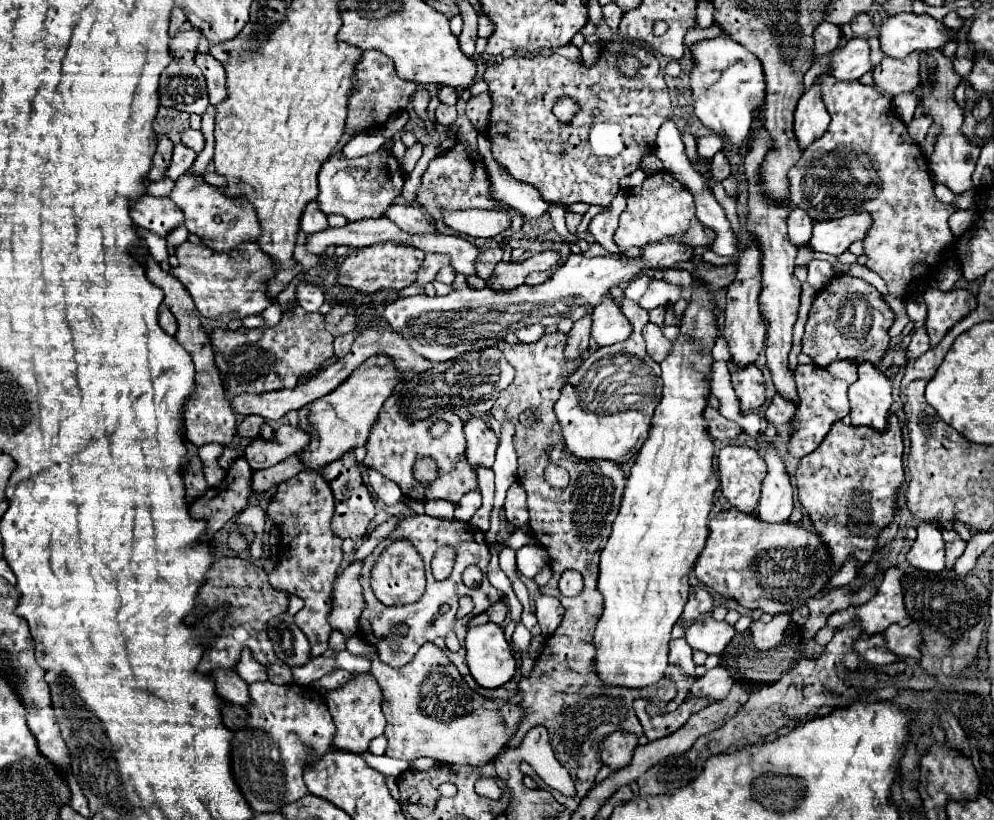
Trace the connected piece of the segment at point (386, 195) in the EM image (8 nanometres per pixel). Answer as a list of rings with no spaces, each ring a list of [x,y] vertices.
[[[378,150],[364,158],[352,160],[336,152],[328,160],[322,164],[318,174],[320,194],[316,198],[320,210],[326,214],[342,214],[350,222],[362,218],[380,218],[404,186],[404,172],[396,158],[386,150]]]

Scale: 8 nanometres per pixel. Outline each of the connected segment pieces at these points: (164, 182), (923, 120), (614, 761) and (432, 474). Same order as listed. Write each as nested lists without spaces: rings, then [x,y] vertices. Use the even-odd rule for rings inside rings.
[[[164,176],[160,182],[150,182],[150,184],[148,184],[148,194],[156,196],[156,198],[164,198],[164,196],[170,196],[170,192],[172,192],[174,184],[176,184],[176,182],[174,182],[172,178]]]
[[[916,116],[910,124],[908,124],[908,134],[912,140],[916,140],[916,144],[920,144],[924,140],[924,136],[928,134],[928,118],[926,116]]]
[[[612,732],[612,736],[608,736],[608,740],[602,742],[602,752],[600,752],[602,762],[612,770],[620,770],[630,764],[636,746],[638,746],[638,738],[634,734]]]
[[[420,460],[420,464],[416,464],[416,480],[428,482],[434,478],[436,478],[436,464],[432,464],[432,460]]]

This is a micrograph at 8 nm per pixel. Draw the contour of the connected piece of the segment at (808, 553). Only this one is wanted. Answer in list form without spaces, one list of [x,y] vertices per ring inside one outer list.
[[[736,508],[722,510],[710,520],[710,536],[702,554],[694,566],[696,578],[714,588],[722,596],[730,596],[738,600],[744,608],[760,608],[768,614],[790,614],[804,606],[808,598],[822,594],[834,574],[834,562],[830,550],[824,546],[820,536],[812,530],[806,530],[802,524],[794,522],[778,522],[766,524],[756,514],[738,512]]]

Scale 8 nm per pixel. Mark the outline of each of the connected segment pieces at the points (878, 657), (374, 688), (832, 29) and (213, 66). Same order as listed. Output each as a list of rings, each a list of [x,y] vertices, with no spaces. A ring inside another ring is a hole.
[[[880,634],[870,636],[870,638],[858,638],[858,640],[854,640],[854,652],[860,658],[864,658],[868,664],[890,664],[890,662],[900,660],[898,656],[894,656],[892,652],[888,652],[886,640]]]
[[[368,672],[356,674],[354,678],[350,678],[344,686],[340,686],[336,690],[328,690],[324,694],[324,700],[330,708],[330,714],[334,716],[336,728],[338,728],[336,740],[334,740],[336,748],[360,754],[360,752],[368,750],[368,744],[372,738],[384,734],[386,718],[382,712],[382,690],[380,690],[376,678],[370,676]]]
[[[820,22],[814,30],[814,52],[826,54],[834,50],[838,40],[840,40],[840,28],[830,22]]]
[[[198,54],[196,56],[196,64],[202,68],[202,72],[206,76],[210,104],[216,106],[224,98],[228,98],[228,90],[226,90],[226,70],[224,70],[224,66],[216,58],[212,58],[210,54]]]

